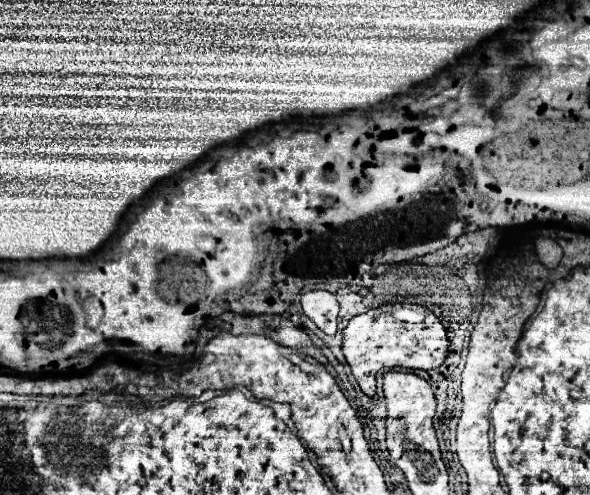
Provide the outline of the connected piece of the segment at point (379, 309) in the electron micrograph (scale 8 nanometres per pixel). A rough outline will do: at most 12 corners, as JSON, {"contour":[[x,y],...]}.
{"contour":[[390,304],[354,316],[342,350],[366,396],[382,368],[434,370],[442,322],[396,320]]}

